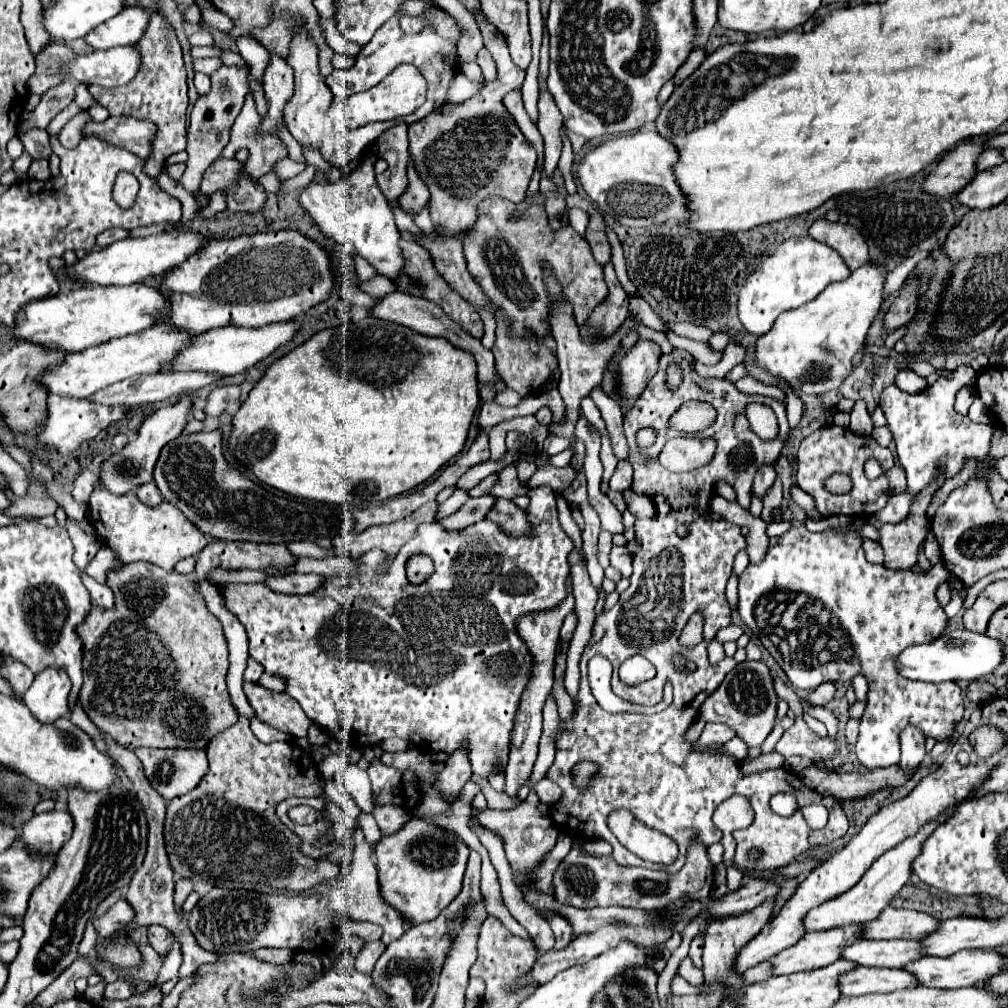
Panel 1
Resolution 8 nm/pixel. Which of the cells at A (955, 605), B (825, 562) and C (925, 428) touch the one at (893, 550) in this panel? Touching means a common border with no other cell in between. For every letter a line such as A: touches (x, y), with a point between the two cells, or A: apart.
A: apart
B: touches (896, 568)
C: touches (909, 511)

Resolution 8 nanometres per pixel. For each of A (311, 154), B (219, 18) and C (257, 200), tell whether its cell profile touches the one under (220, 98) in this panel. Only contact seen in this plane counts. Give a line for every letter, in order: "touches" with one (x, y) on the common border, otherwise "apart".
A: apart
B: apart
C: touches (203, 173)

